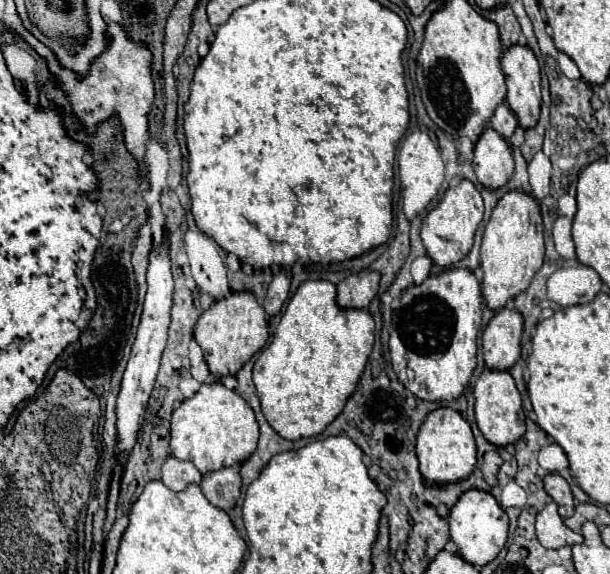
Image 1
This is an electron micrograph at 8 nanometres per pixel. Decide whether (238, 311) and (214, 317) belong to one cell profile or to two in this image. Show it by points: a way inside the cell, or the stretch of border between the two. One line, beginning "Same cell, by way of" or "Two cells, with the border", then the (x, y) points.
Same cell, by way of (228, 317)

